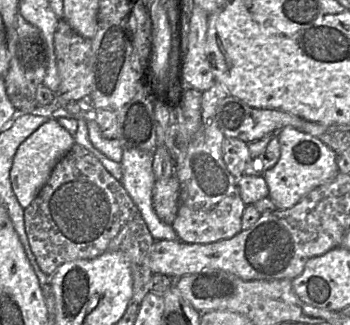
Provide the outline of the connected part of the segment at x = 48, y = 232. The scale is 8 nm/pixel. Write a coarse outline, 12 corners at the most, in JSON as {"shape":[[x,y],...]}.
{"shape":[[75,143],[24,212],[30,247],[61,264],[122,252],[150,292],[152,237],[123,187]]}

